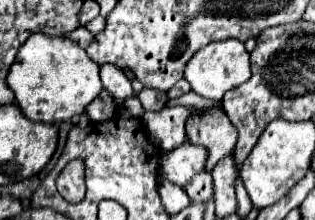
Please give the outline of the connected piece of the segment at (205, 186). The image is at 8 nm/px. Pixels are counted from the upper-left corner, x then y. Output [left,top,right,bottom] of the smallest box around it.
[184,171,214,203]

